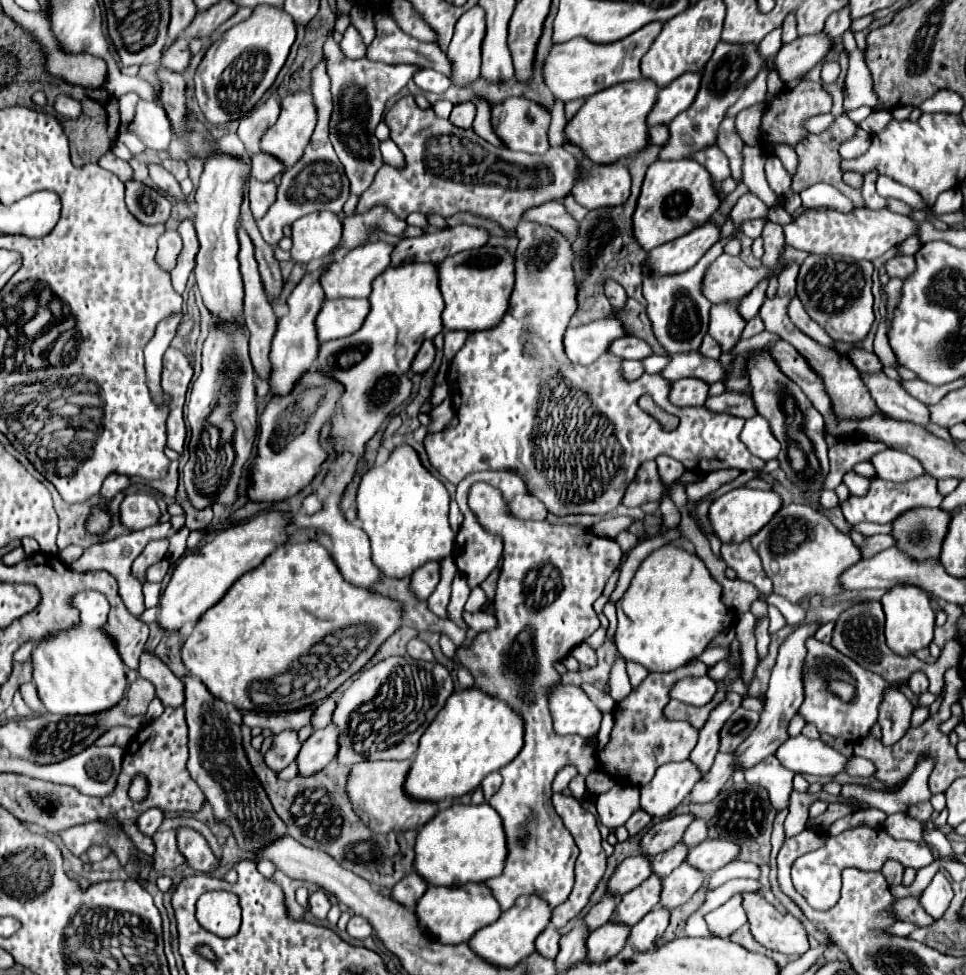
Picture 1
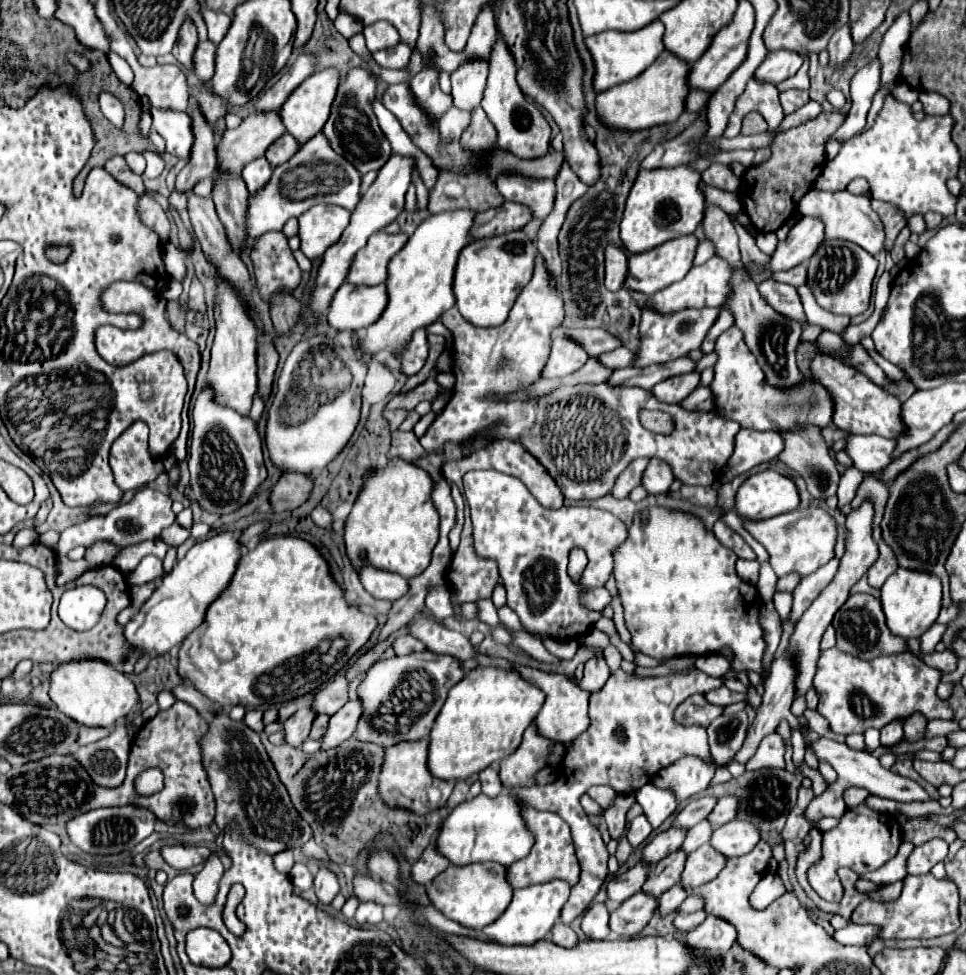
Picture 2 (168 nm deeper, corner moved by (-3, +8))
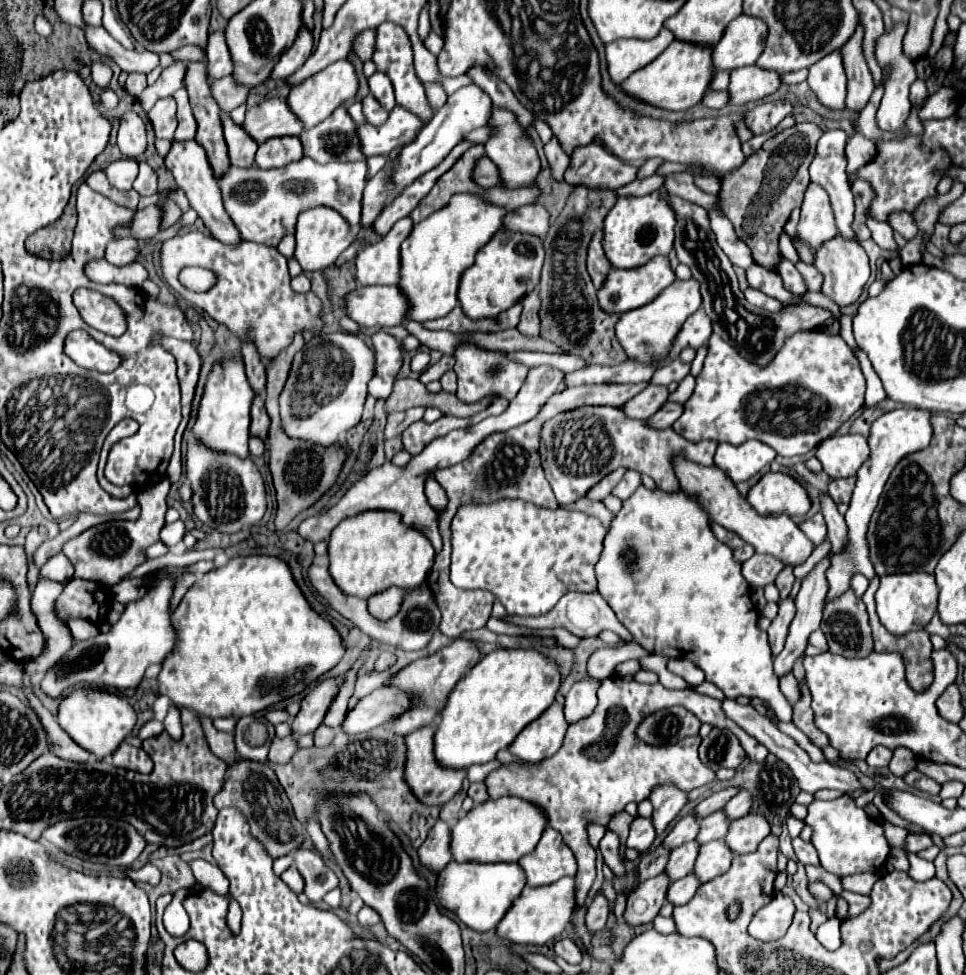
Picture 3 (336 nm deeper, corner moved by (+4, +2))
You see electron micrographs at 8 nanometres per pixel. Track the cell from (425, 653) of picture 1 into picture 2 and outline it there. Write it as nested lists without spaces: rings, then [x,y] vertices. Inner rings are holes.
[[[402,635],[394,643],[394,651],[396,655],[410,655],[416,651],[426,651],[426,649],[424,649],[424,643],[420,643],[420,639],[412,639],[412,635]]]

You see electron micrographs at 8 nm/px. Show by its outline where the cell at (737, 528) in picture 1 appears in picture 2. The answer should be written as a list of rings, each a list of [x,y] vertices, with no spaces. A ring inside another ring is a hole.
[[[774,469],[748,477],[736,493],[734,511],[746,521],[762,521],[796,509],[800,503],[796,485]]]

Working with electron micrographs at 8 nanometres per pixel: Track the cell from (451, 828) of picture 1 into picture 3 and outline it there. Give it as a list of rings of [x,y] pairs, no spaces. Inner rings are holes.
[[[501,797],[501,799],[495,799],[495,801],[485,801],[481,805],[475,805],[465,817],[461,817],[457,821],[457,825],[453,827],[451,831],[451,853],[455,857],[455,861],[477,861],[477,863],[499,863],[499,861],[507,861],[507,863],[513,863],[513,861],[519,861],[523,855],[529,855],[535,845],[539,843],[543,831],[547,827],[547,817],[545,817],[545,811],[525,799],[519,799],[519,797]]]

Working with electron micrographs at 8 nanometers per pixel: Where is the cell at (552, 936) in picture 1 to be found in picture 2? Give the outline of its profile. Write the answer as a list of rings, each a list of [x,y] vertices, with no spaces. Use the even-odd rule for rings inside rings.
[[[558,921],[556,927],[552,929],[552,941],[556,945],[562,945],[562,947],[574,947],[578,943],[578,937],[576,937],[576,933],[568,925]]]

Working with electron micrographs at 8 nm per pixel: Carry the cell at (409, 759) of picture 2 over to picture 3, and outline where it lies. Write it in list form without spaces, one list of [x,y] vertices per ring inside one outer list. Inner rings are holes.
[[[425,725],[413,733],[407,735],[407,765],[405,765],[405,781],[417,795],[417,799],[425,805],[443,805],[447,803],[459,789],[463,779],[467,777],[467,771],[461,769],[449,769],[441,767],[439,761],[435,761],[433,753],[433,735],[435,735],[435,725]]]

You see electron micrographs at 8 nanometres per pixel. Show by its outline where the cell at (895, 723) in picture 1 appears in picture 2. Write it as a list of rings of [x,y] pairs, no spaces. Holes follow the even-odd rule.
[[[894,719],[894,723],[888,723],[882,727],[882,737],[880,737],[880,743],[882,745],[894,745],[898,743],[902,737],[904,737],[904,731],[902,731],[902,725],[904,721],[902,719]]]

